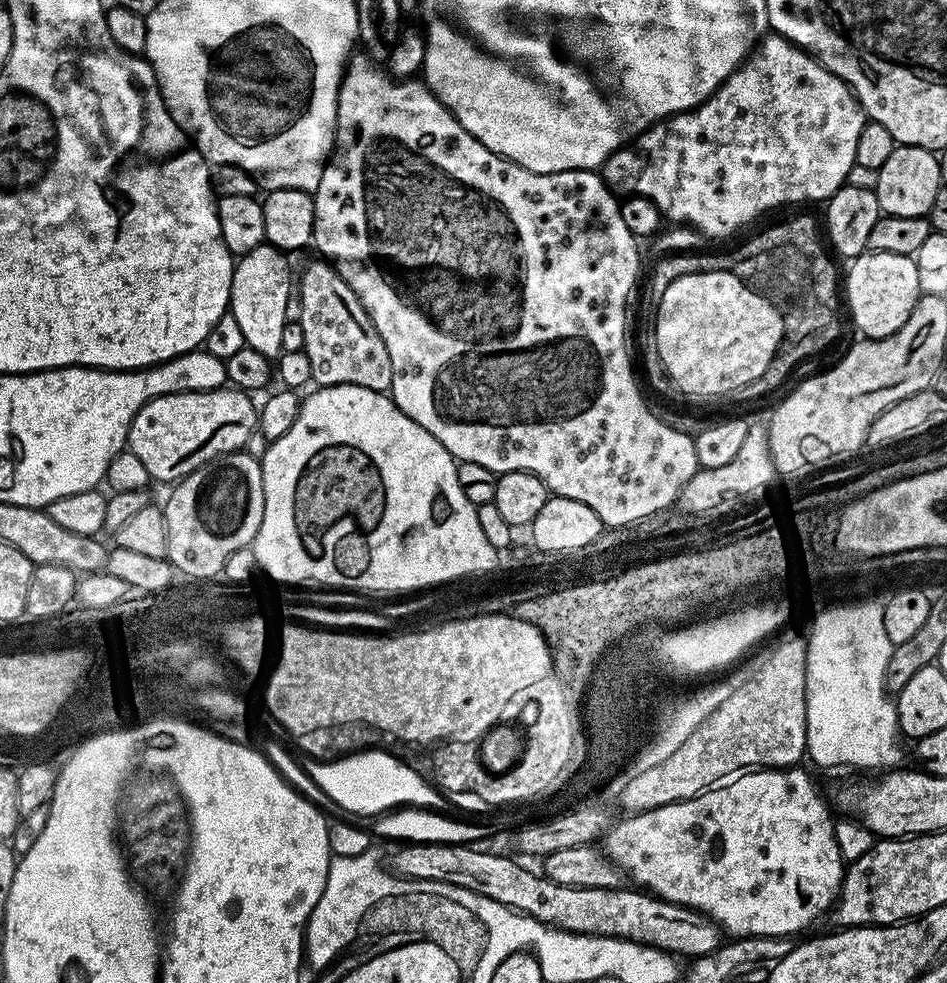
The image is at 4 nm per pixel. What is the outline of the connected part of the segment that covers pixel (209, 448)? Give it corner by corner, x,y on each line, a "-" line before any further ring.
236,386
209,392
179,392
154,398
134,418
127,447
138,454
149,477
179,482
227,452
239,452
258,428
258,408
247,391

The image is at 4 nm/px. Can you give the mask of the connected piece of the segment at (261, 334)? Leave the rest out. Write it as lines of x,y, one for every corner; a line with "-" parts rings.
265,242
239,257
235,263
231,280
231,298
229,300
230,315
241,327
245,345
256,350
265,358
272,360
279,357
282,346
282,330
288,323
288,304
290,290
294,288
294,278
290,276
289,260

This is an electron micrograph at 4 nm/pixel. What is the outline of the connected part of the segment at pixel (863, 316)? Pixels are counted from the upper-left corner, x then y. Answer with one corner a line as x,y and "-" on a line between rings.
865,251
848,268
848,308
856,328
869,340
881,340
894,334
910,318
914,306
920,301
922,273
915,259
902,254

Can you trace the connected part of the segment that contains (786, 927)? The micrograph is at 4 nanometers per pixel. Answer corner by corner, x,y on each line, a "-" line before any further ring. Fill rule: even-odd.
803,767
791,768
761,768
759,770
745,770
733,775
727,782
713,786
698,796
688,800
679,800
666,806
651,808
645,812
625,815
625,820
617,819
612,827
602,837
602,851
608,859
619,866
621,873
628,876
633,885
647,890
651,895
659,896
672,904
681,904
692,908
695,912
704,912
711,916
729,937
741,936
791,936
796,932
808,928
820,915
827,913
836,903
840,895
840,883
844,880
845,861
840,854
840,847
836,841
834,819
828,813
816,784
803,772

